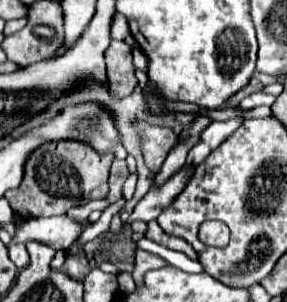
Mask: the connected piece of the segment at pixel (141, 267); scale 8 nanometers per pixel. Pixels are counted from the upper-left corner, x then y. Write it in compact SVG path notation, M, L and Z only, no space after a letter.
M137 249L134 268L131 272L135 284L137 286L142 286L144 274L148 270L162 268L164 265L166 266L167 263L160 257L150 254L142 249Z

